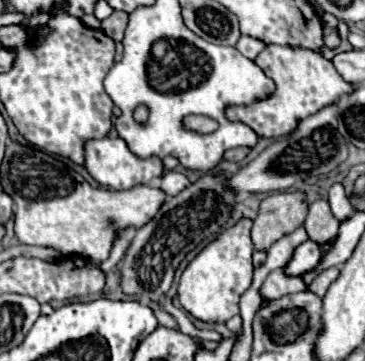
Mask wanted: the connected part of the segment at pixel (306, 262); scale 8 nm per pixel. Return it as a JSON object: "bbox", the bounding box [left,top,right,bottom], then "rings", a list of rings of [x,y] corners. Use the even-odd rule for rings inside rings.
{"bbox":[286,240,332,276],"rings":[[[306,240],[302,246],[298,246],[298,248],[294,250],[294,258],[292,258],[290,264],[286,266],[286,272],[288,272],[288,274],[302,276],[304,272],[312,270],[312,268],[318,264],[318,260],[324,256],[324,252],[326,252],[330,246],[332,246],[332,242],[326,244],[326,246],[318,246],[318,244],[314,244],[312,240]]]}

